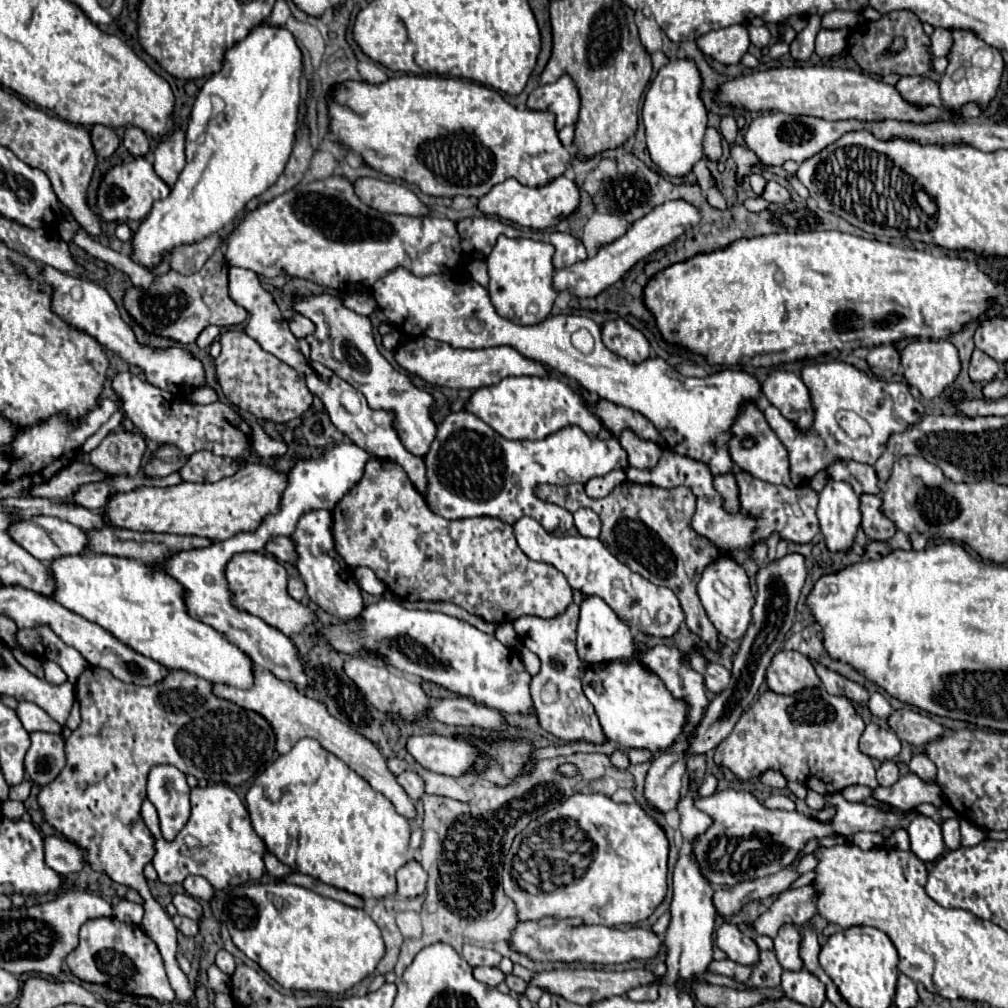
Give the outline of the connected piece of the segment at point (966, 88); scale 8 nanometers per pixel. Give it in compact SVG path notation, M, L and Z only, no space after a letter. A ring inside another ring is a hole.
M952 29L952 37L954 37L954 47L948 55L948 69L942 75L940 81L940 97L942 97L942 105L946 111L956 113L960 107L964 107L966 103L976 103L980 109L986 109L988 103L994 99L998 85L1000 85L1000 77L1004 71L1004 61L998 49L986 45L982 39L978 39L974 33L964 31L964 29ZM982 51L990 51L990 57L980 57Z

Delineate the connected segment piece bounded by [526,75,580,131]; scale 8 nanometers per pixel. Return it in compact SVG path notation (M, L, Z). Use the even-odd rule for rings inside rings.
M564 75L556 83L538 85L528 95L526 107L532 111L552 111L556 115L556 129L560 131L566 125L574 125L578 119L578 89L574 81L568 75Z

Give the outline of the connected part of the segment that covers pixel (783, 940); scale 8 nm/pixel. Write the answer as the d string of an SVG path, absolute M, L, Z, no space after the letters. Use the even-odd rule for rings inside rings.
M784 925L774 939L774 953L778 957L778 963L788 971L804 969L804 963L800 959L800 941L800 931L794 925Z

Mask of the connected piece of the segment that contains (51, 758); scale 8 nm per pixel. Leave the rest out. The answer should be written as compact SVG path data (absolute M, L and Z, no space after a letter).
M30 733L30 749L24 757L26 777L36 785L44 787L52 783L66 765L64 739L54 733Z

